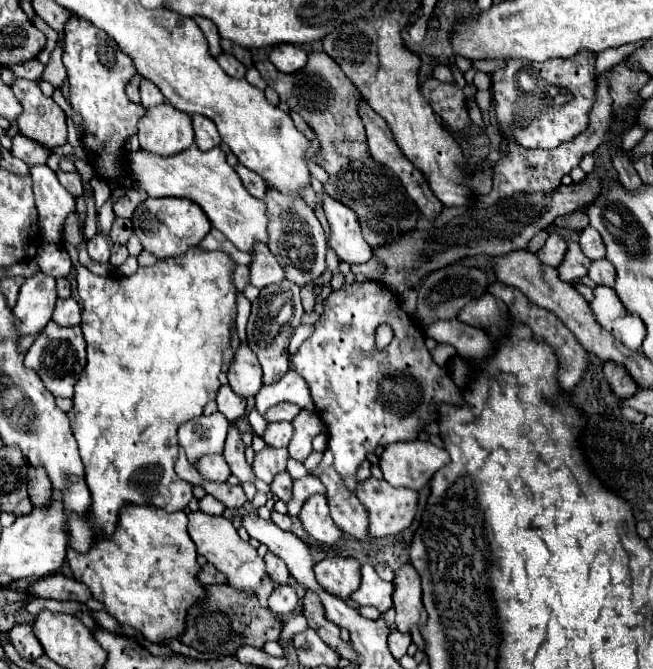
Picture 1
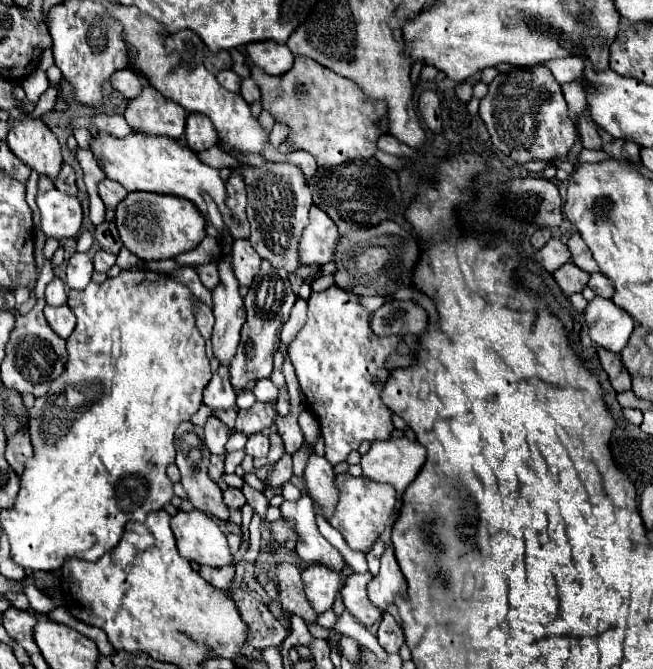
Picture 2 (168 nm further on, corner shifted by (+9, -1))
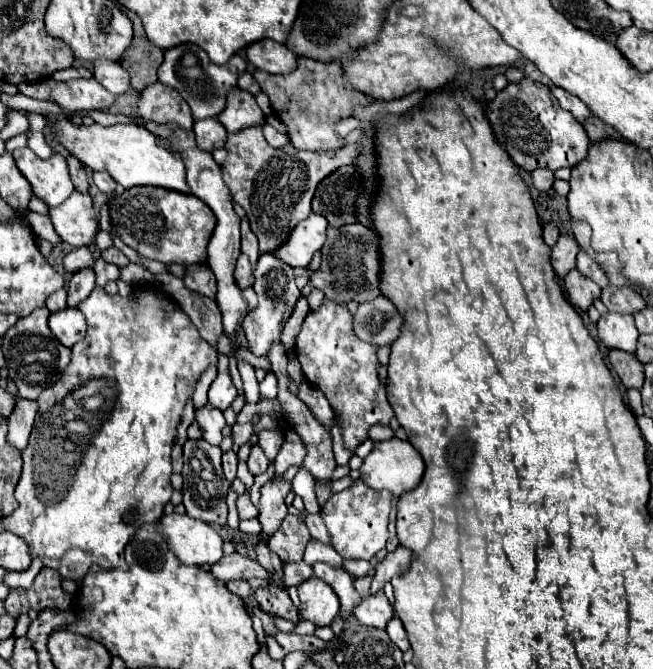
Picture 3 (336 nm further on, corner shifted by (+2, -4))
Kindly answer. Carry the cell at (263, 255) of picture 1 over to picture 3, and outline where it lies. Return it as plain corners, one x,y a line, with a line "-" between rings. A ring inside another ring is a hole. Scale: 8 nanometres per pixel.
240,254
238,262
236,262
236,272
234,272
234,276
236,276
238,286
242,286
242,288
248,288
248,286
254,284
252,266
250,266
250,260
246,258
246,254

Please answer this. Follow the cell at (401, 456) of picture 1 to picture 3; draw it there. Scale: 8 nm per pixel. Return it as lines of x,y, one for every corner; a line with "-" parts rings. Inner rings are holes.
386,440
386,442
376,442
374,450
364,458
364,464
360,468
360,480
376,490
390,490
394,496
400,496
408,490
412,490
414,486
418,486
418,482
422,480
424,474
424,460
418,454
418,450
406,442
406,440

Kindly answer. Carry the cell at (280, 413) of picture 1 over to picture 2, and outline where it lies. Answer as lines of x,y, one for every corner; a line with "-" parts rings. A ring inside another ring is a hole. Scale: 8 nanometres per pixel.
255,403
251,409
237,413
235,431
249,437
253,433
259,433
265,427
271,427
275,415
277,415
277,411
275,411
273,405
269,405
269,403

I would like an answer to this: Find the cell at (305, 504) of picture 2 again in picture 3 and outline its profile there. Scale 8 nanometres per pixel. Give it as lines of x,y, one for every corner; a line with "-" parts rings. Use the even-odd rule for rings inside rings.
326,562
312,564
314,576
328,582
340,598
340,612
350,612
358,604
358,592
354,588
352,576
344,568
334,568

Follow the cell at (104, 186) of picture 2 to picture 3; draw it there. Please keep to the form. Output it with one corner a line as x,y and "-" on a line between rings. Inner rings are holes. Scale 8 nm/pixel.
94,172
94,184
104,194
112,194
116,190
116,182
112,180
112,176
108,172

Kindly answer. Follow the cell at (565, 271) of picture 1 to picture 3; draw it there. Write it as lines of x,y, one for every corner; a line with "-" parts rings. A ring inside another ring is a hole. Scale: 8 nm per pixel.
572,270
564,276
564,288
570,302
582,310
588,310
592,306
592,300
600,296
600,286
590,278
582,276
578,270

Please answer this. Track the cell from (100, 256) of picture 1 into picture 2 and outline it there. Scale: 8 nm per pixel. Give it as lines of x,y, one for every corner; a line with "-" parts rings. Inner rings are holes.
73,253
67,263
67,285
71,289
83,289
91,281
93,263
87,253

